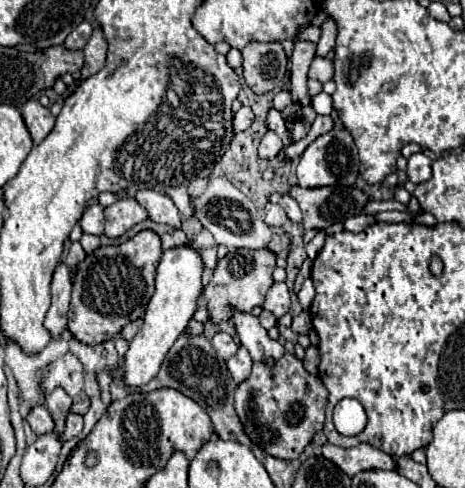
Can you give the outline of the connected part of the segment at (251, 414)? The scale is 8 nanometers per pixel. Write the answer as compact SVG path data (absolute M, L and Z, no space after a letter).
M284 353L280 359L268 359L268 361L256 361L252 367L252 373L246 381L242 381L236 387L234 393L234 407L240 417L240 423L244 425L244 433L250 437L254 445L264 449L268 455L276 459L296 459L304 447L312 441L314 433L322 431L324 427L324 409L326 409L326 387L322 381L314 375L310 375L302 361L296 359L290 353Z

